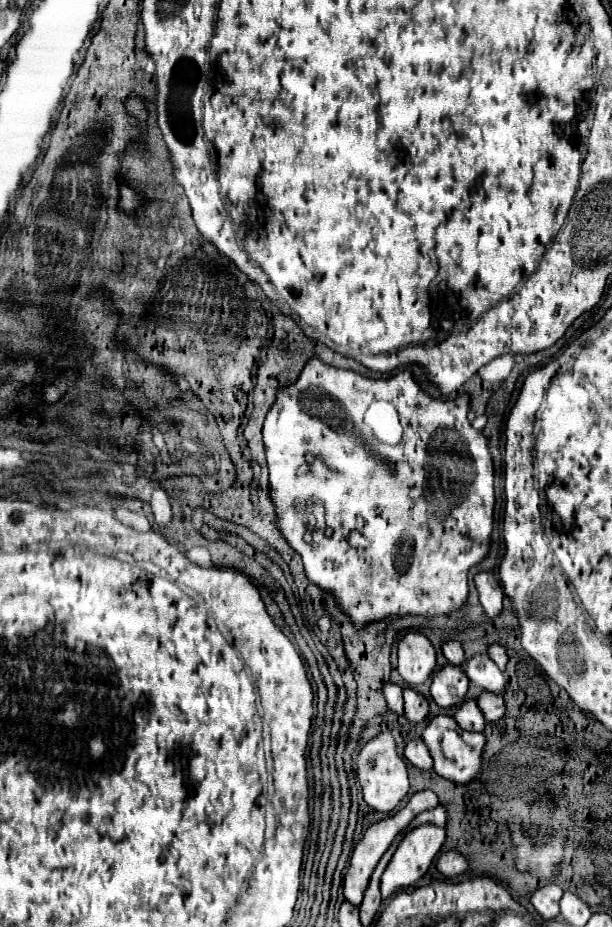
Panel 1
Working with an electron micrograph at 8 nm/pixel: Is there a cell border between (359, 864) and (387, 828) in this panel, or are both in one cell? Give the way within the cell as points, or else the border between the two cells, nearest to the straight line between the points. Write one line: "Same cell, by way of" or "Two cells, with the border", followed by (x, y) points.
Same cell, by way of (369, 845)

